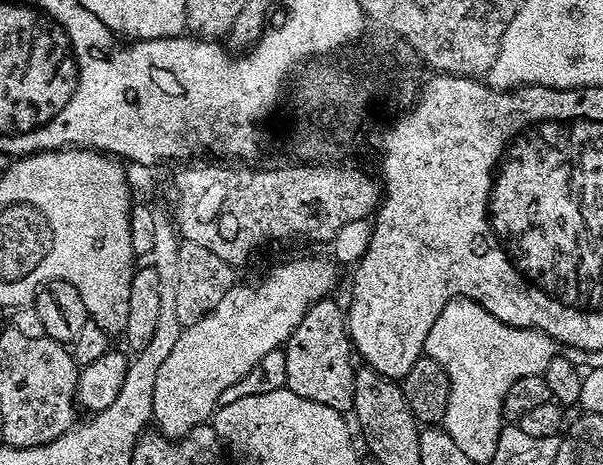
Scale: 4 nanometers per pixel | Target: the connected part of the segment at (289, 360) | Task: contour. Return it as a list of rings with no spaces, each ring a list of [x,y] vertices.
[[[327,297],[318,303],[312,303],[308,313],[304,313],[300,325],[296,325],[296,329],[286,340],[285,386],[308,401],[316,401],[320,405],[328,405],[337,411],[350,413],[354,409],[356,363],[352,358],[352,344],[346,330],[343,308],[338,308],[332,300],[333,298]]]

